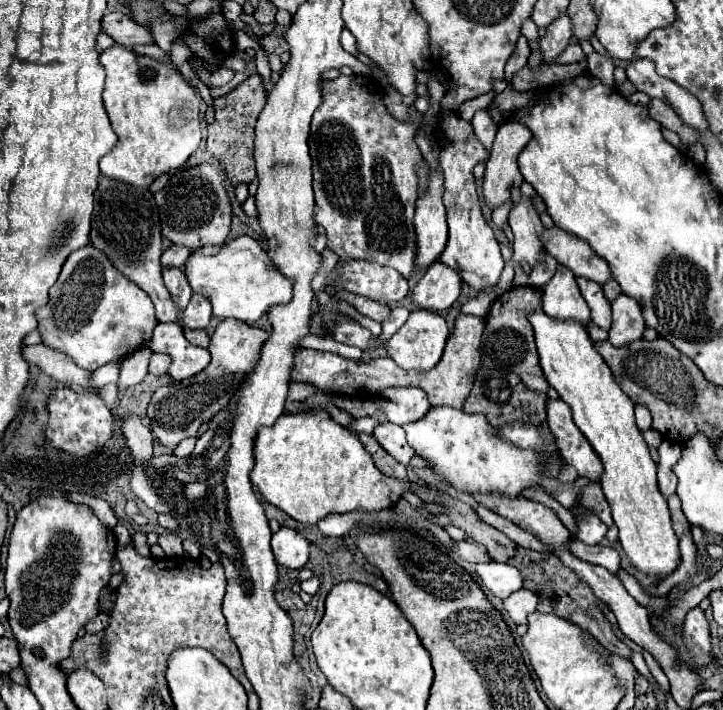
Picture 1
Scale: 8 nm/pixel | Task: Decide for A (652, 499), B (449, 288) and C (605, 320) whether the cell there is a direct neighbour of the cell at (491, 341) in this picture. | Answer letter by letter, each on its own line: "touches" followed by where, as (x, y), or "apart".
A: touches (536, 346)
B: apart
C: apart

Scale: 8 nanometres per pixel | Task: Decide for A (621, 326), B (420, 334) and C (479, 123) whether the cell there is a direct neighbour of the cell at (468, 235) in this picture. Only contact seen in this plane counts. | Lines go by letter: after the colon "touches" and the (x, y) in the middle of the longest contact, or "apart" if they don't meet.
A: apart
B: apart
C: touches (477, 137)

